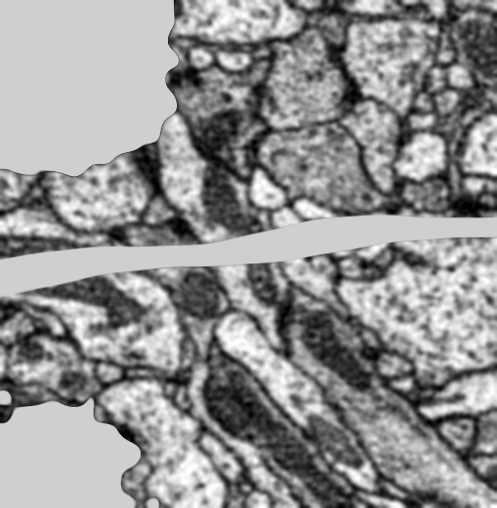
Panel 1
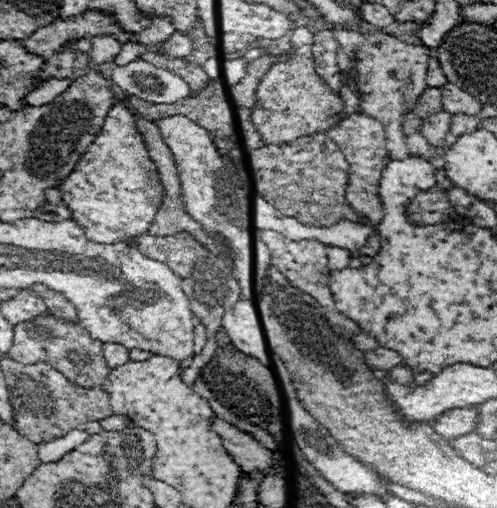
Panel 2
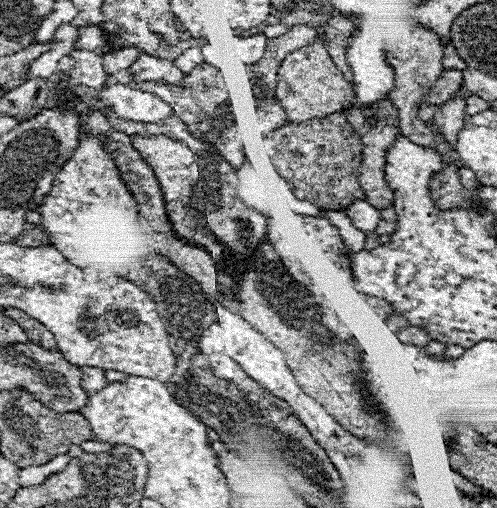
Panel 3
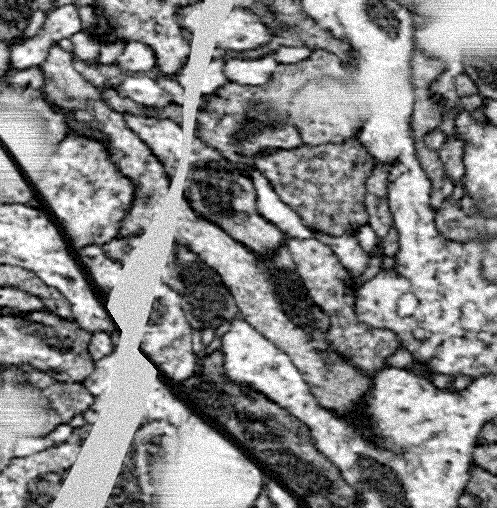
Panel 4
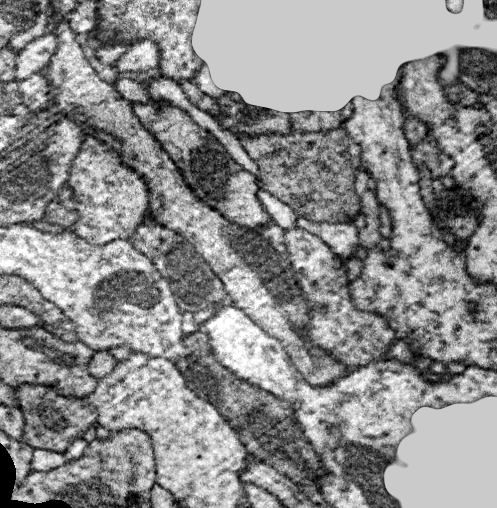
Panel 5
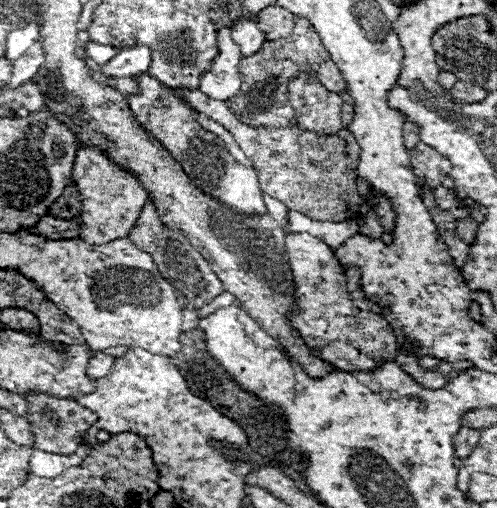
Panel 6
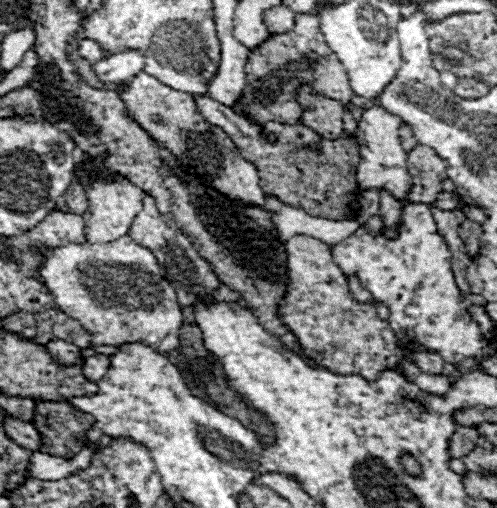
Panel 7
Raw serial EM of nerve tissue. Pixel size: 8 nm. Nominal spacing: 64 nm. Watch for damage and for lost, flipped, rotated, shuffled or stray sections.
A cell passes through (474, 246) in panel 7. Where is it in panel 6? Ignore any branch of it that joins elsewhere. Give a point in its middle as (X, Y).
(467, 229)

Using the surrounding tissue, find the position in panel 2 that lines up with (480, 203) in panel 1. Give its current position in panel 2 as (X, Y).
(473, 215)

